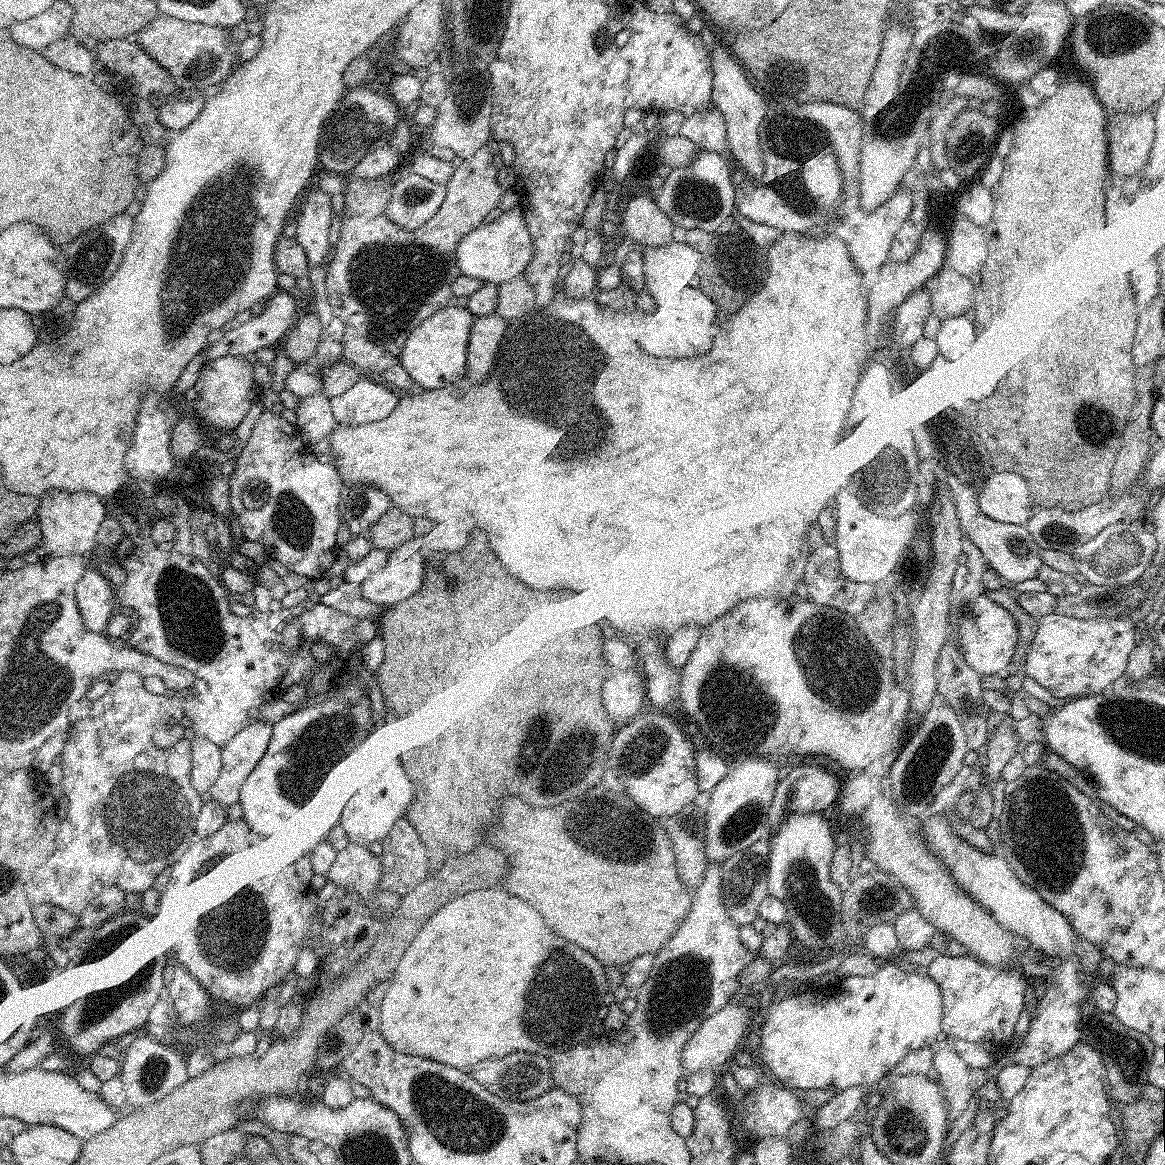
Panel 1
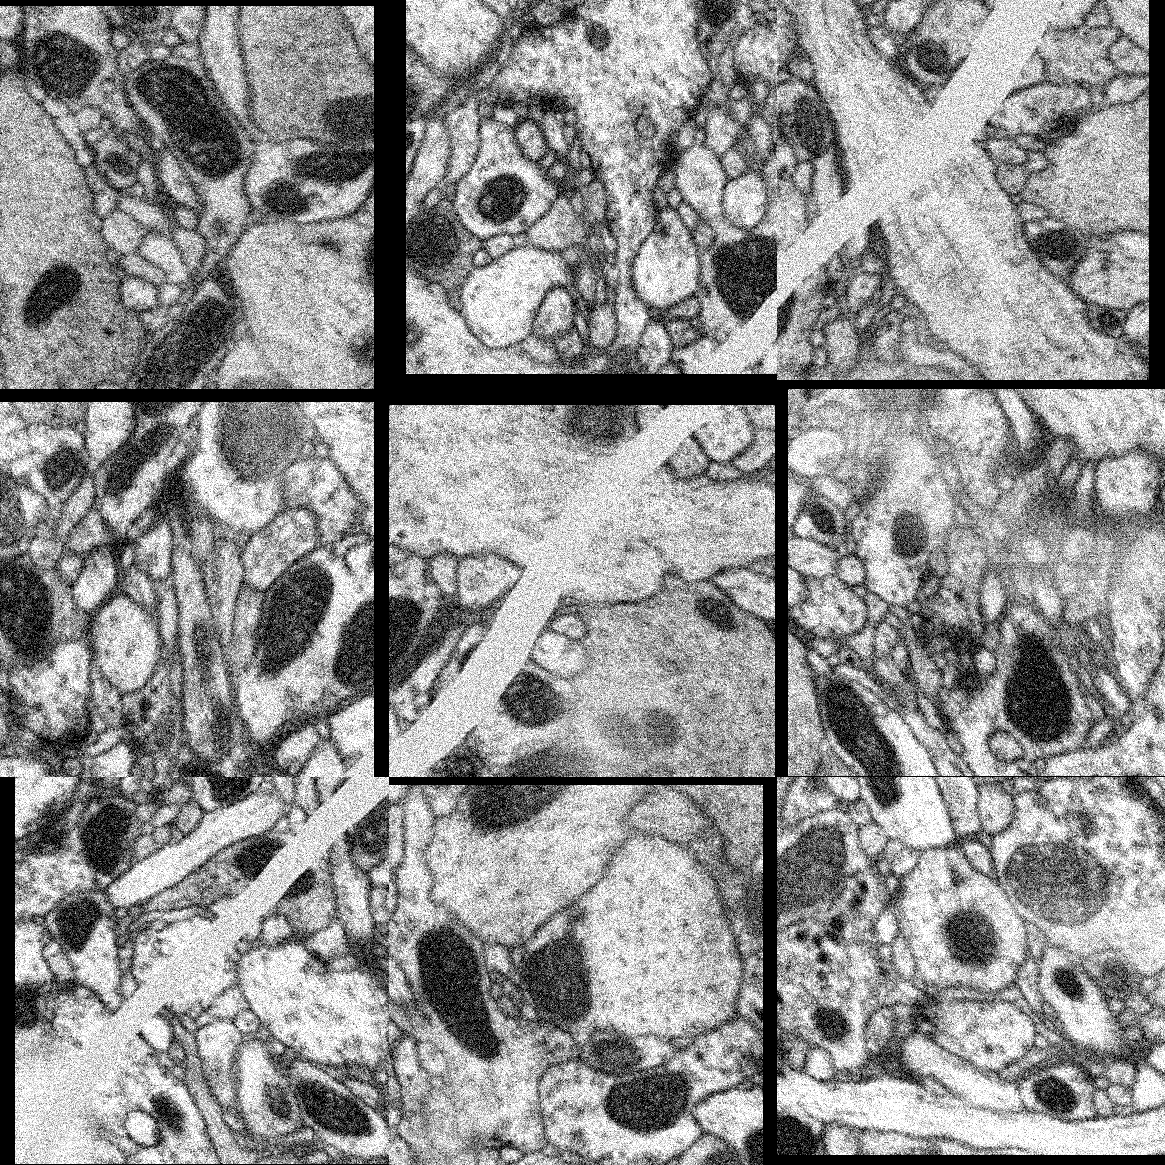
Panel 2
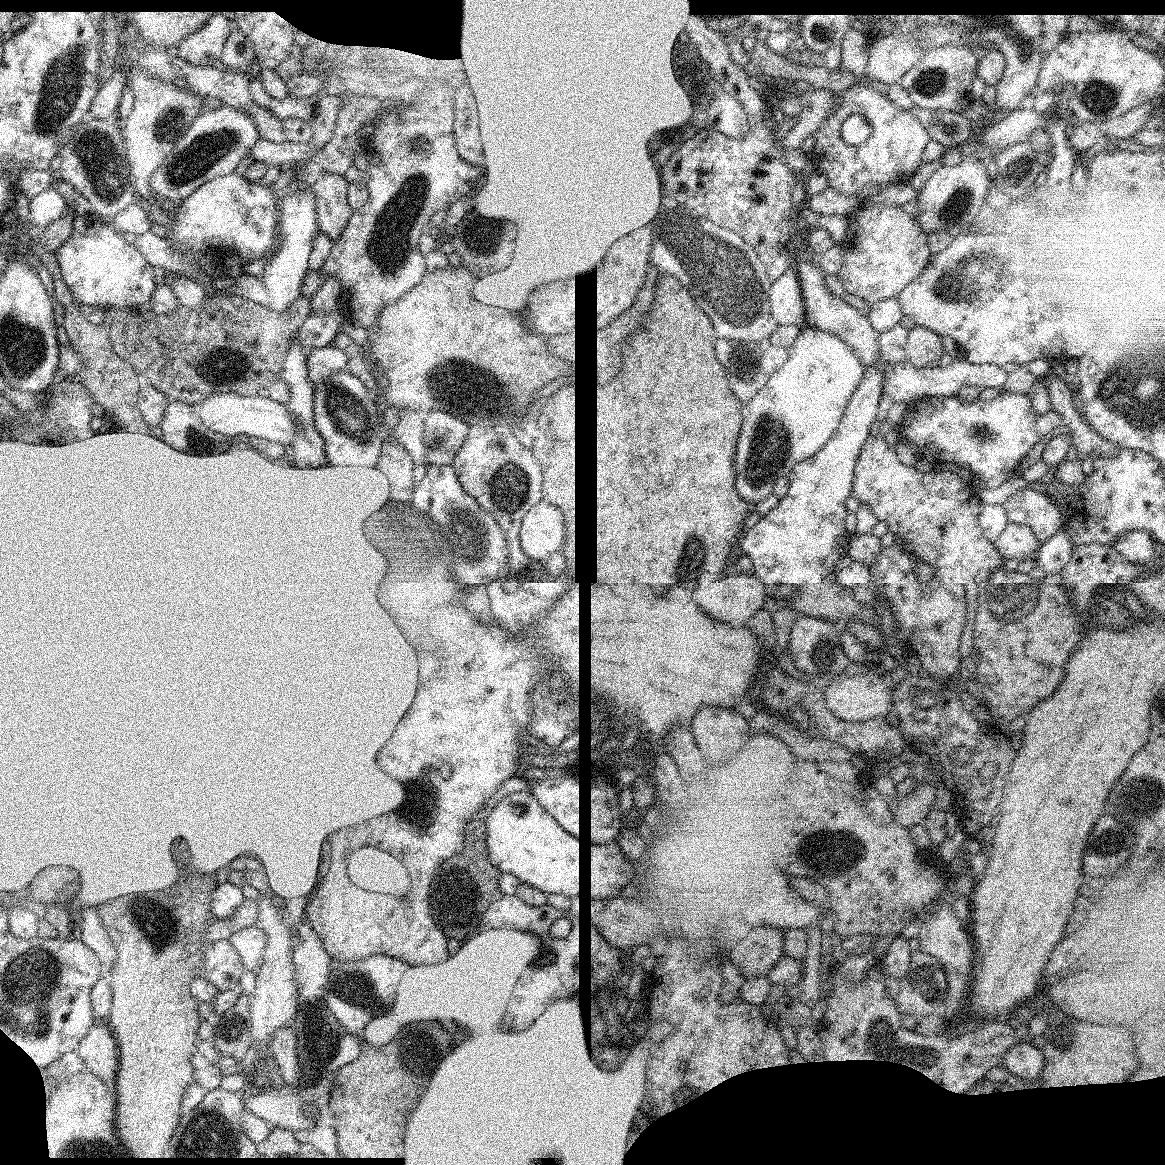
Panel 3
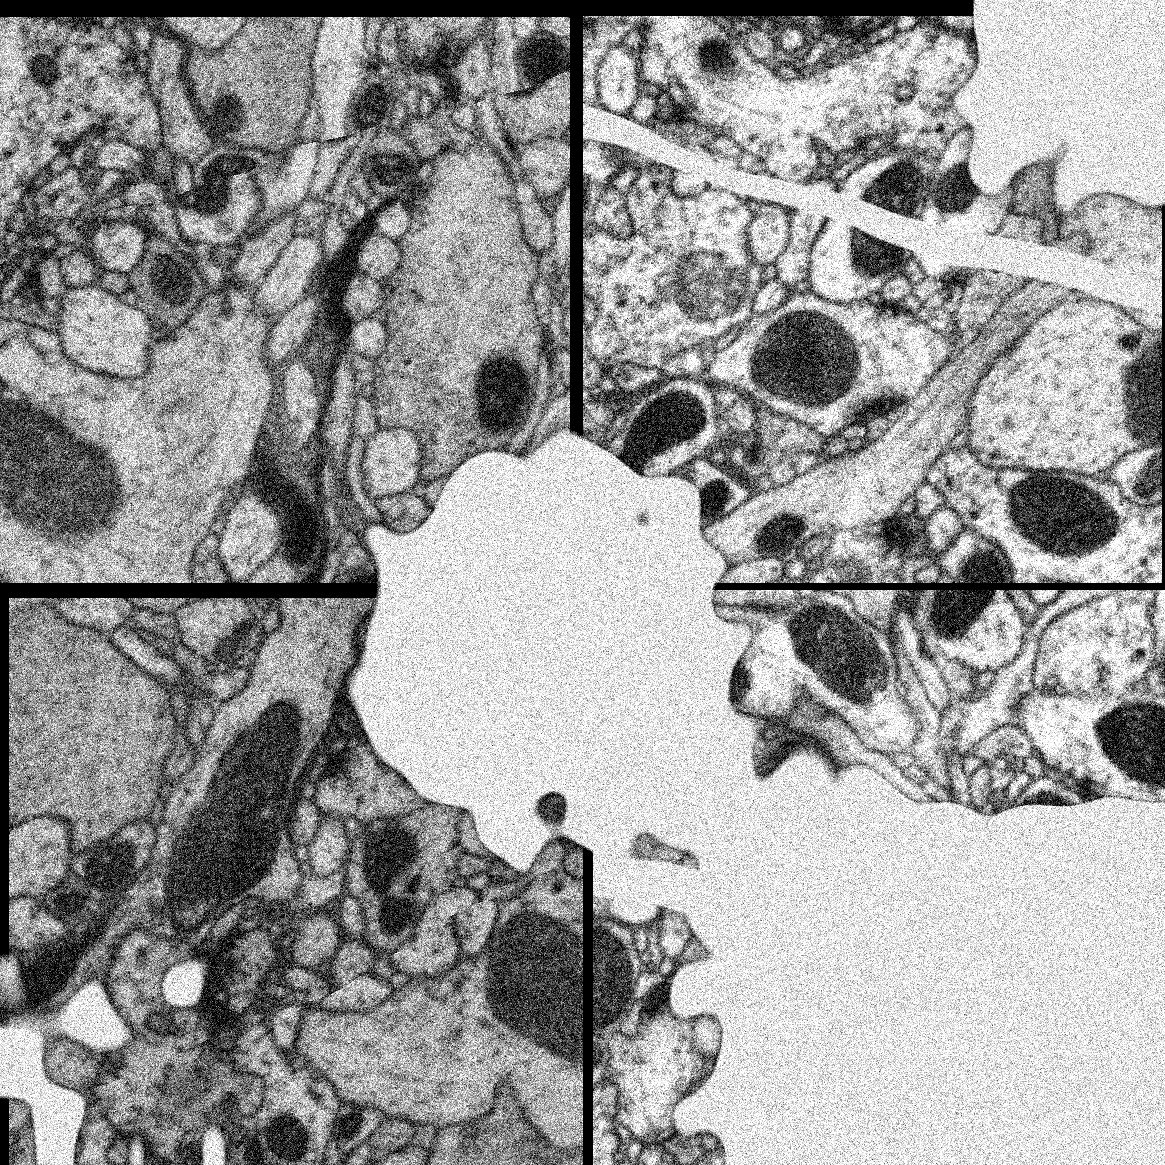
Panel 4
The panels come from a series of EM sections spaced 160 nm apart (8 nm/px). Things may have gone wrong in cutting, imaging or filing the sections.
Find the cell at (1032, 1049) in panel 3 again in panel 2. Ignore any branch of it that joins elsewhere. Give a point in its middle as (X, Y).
(901, 17)

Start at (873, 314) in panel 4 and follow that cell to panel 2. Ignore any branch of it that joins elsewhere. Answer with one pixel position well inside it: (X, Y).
(961, 926)

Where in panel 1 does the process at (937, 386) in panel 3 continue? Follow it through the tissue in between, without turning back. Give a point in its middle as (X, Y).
(42, 659)

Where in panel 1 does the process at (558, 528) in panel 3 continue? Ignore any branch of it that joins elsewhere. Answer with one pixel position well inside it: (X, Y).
(623, 694)

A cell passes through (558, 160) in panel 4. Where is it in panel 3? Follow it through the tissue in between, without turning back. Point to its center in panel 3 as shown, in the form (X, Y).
(99, 1054)

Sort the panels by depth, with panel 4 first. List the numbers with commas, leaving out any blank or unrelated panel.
4, 1, 2, 3

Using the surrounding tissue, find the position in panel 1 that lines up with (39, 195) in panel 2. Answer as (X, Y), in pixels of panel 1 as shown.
(1054, 201)

